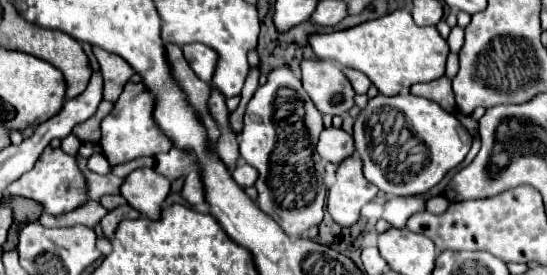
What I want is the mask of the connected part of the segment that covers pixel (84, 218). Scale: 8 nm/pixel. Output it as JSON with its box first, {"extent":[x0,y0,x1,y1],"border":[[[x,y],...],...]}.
{"extent":[40,201,108,227],"border":[[[90,201],[90,203],[82,205],[82,209],[72,211],[72,213],[66,213],[66,215],[60,215],[60,217],[52,217],[52,215],[48,215],[48,213],[42,213],[40,223],[42,223],[44,227],[72,227],[72,225],[96,227],[106,213],[108,213],[108,211],[106,211],[100,203]]]}

